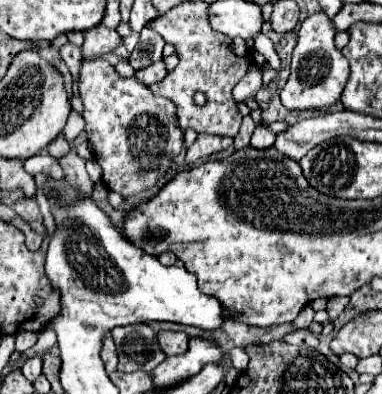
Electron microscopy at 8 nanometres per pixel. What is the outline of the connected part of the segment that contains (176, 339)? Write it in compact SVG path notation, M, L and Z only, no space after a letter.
M160 331L158 343L166 355L182 355L182 351L188 349L188 335L186 333L174 333L174 331Z

